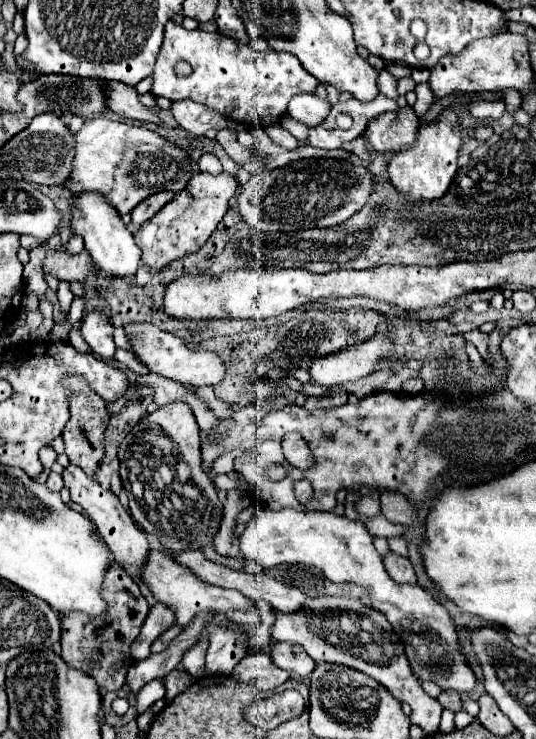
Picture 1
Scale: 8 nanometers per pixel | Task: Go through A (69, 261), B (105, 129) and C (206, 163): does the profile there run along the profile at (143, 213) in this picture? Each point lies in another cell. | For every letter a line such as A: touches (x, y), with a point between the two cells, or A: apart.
A: apart
B: touches (151, 195)
C: apart

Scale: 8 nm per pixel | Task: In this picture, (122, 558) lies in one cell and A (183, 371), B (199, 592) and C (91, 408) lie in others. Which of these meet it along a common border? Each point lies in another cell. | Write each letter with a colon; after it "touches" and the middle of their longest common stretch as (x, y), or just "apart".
A: apart
B: touches (142, 577)
C: touches (83, 469)

